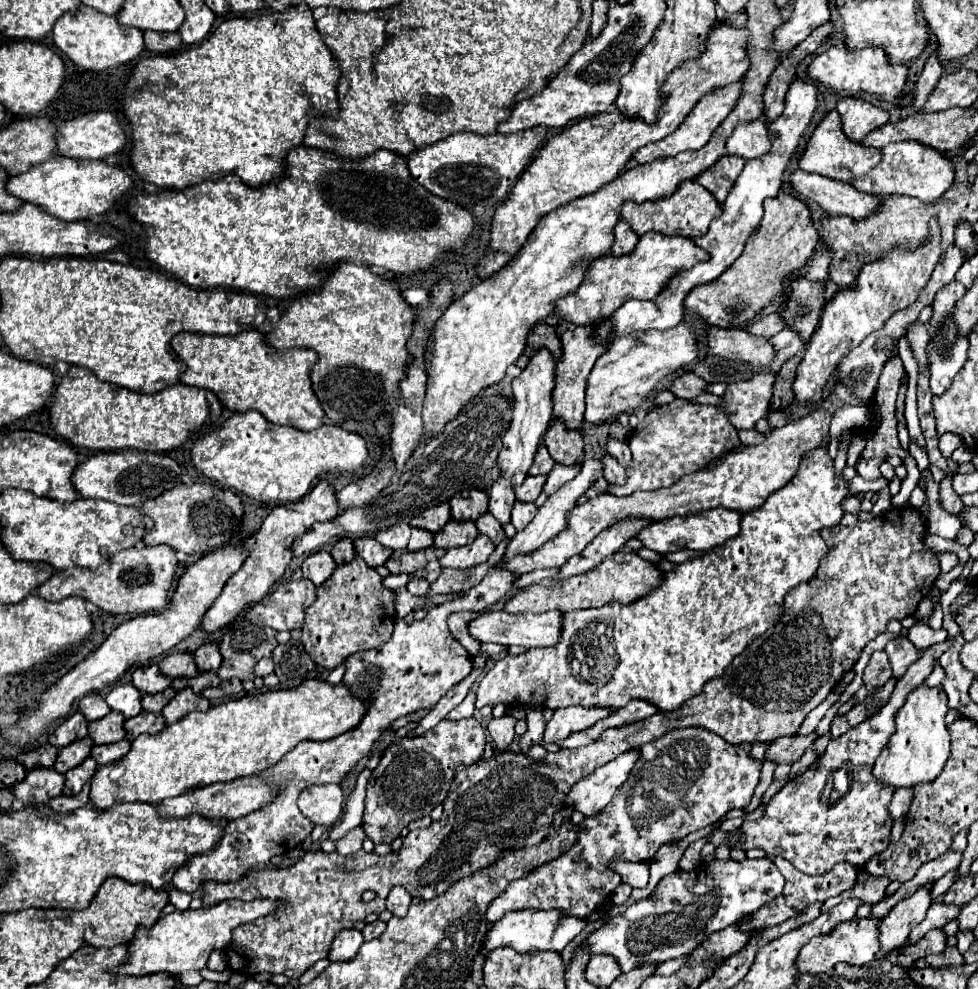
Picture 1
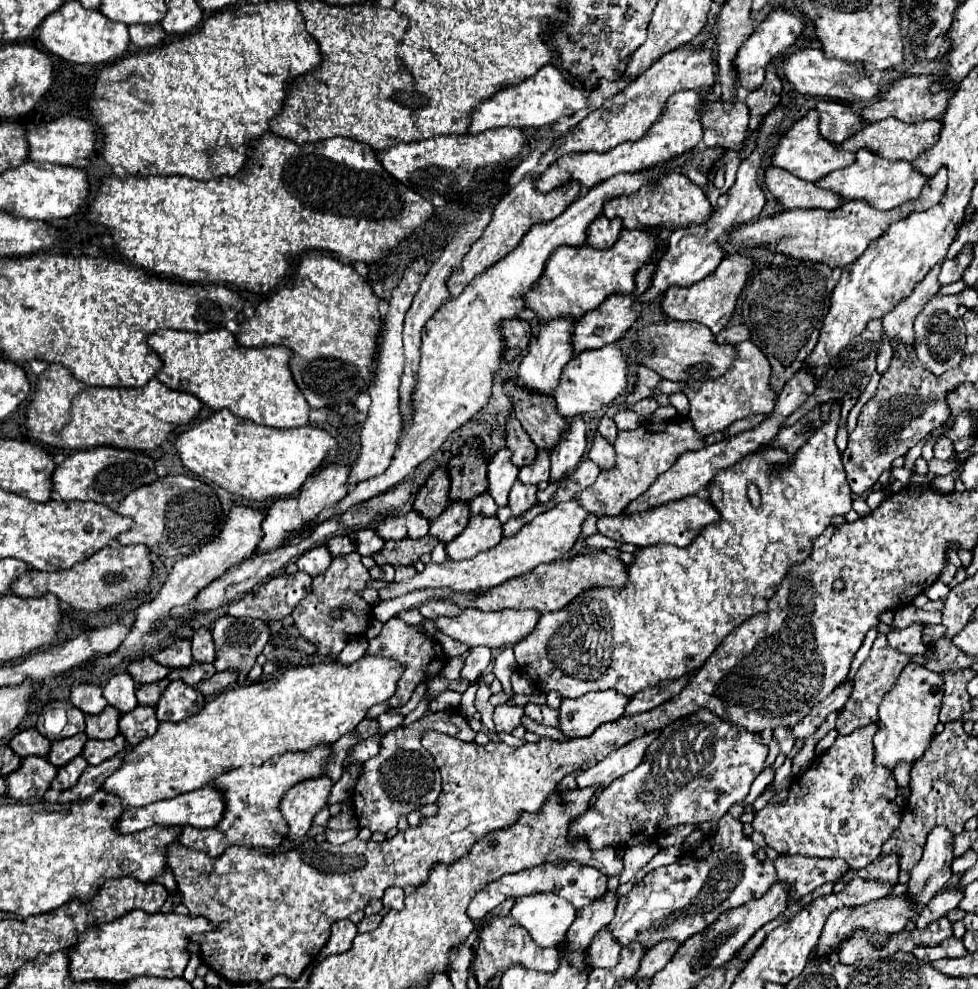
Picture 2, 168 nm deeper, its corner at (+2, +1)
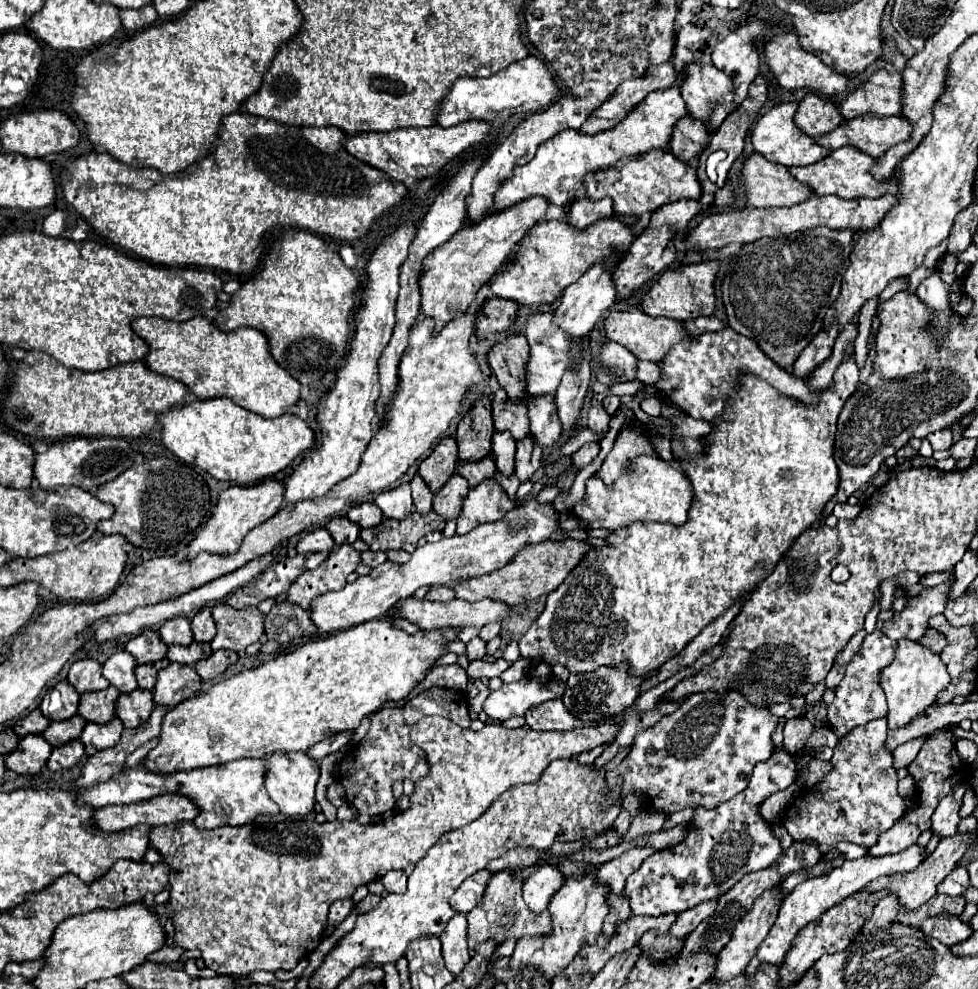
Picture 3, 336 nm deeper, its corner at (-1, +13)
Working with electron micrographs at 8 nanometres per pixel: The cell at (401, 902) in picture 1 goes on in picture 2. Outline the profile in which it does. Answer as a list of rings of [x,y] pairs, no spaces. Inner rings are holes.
[[[388,887],[384,891],[384,897],[382,897],[382,903],[390,909],[396,909],[400,911],[404,907],[404,891],[400,887]]]

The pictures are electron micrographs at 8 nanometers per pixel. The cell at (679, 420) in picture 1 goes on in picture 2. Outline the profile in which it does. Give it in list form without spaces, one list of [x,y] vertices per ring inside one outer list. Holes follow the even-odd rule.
[[[644,421],[636,431],[618,431],[614,441],[616,465],[610,471],[600,471],[596,483],[592,483],[574,499],[582,503],[582,507],[586,507],[586,511],[592,515],[618,515],[634,499],[638,499],[638,495],[648,491],[658,475],[674,465],[678,455],[684,451],[696,451],[700,447],[704,447],[704,437],[694,431],[690,421]]]

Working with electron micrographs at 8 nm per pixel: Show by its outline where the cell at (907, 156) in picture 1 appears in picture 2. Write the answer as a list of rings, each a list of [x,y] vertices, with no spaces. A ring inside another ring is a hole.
[[[860,149],[850,167],[832,171],[830,175],[816,181],[816,187],[832,191],[840,195],[842,199],[848,199],[848,201],[862,199],[862,201],[868,201],[874,209],[882,209],[882,211],[888,211],[892,207],[898,207],[906,201],[916,199],[924,185],[926,185],[926,179],[920,173],[916,173],[908,161],[886,161],[874,153],[870,155],[868,149]]]

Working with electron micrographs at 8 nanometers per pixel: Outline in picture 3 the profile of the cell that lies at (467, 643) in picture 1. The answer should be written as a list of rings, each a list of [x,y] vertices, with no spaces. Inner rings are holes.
[[[441,585],[441,587],[431,587],[431,589],[427,591],[425,599],[427,599],[427,601],[451,601],[451,599],[455,599],[455,591],[453,591],[451,587],[445,587],[445,585]]]

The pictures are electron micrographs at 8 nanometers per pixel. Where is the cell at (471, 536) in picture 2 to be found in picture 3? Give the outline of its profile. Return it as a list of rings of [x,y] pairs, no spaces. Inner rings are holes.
[[[487,479],[485,483],[473,487],[463,503],[463,511],[457,517],[457,533],[465,535],[473,531],[477,525],[493,523],[505,517],[515,503],[505,495],[495,479]]]

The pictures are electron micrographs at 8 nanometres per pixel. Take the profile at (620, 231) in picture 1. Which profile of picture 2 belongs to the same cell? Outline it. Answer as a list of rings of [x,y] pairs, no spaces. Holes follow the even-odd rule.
[[[600,215],[598,221],[590,223],[590,229],[586,231],[586,243],[596,249],[610,247],[616,243],[620,229],[622,229],[622,221],[618,217],[608,219],[608,217]]]

